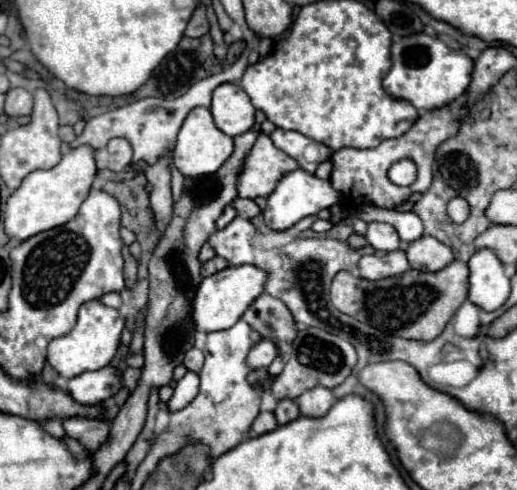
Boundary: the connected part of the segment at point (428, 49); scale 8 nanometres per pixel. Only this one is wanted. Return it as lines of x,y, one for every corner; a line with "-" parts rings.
425,32
395,38
391,46
393,66
383,80
385,90
395,96
409,100
417,110
435,110
461,98
471,82
473,60
461,50
451,50
441,38
433,38

